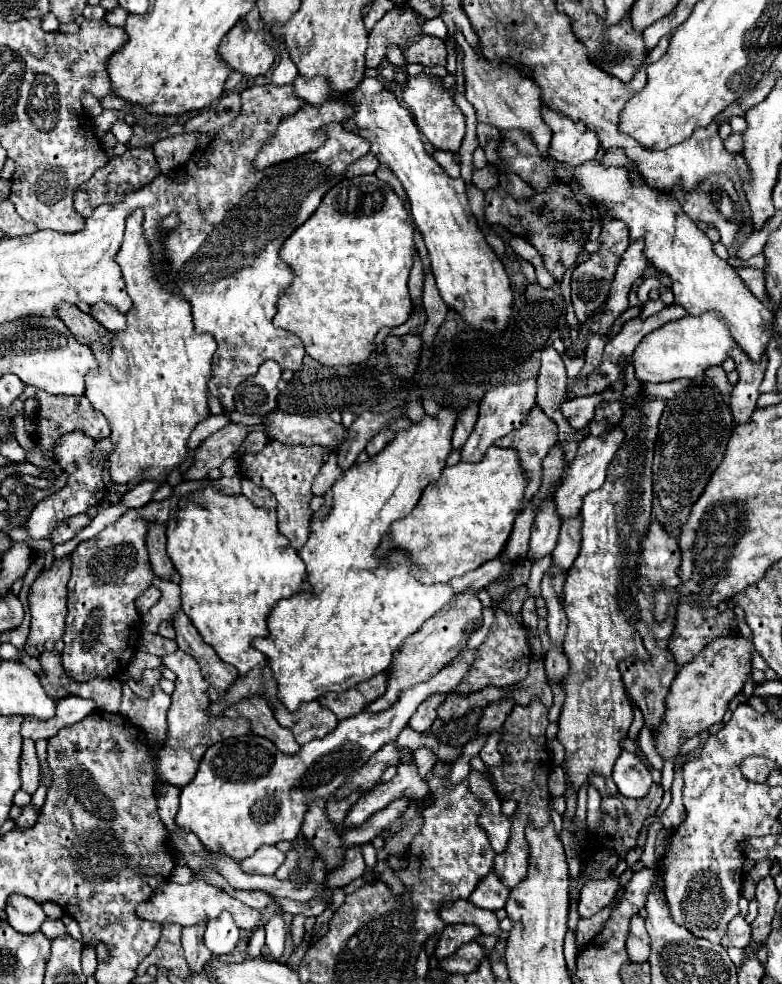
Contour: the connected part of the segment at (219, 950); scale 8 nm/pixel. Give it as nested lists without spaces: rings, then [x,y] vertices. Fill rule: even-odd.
[[[222,912],[218,918],[208,922],[204,942],[214,956],[230,954],[236,948],[238,940],[240,940],[240,928],[234,924],[228,912]]]

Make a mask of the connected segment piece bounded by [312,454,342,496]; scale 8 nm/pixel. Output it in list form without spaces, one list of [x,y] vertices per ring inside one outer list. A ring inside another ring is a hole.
[[[332,454],[330,460],[320,468],[318,476],[314,478],[314,482],[312,482],[312,494],[314,496],[322,496],[334,484],[334,480],[338,480],[340,476],[342,476],[342,470],[338,468],[336,456]]]

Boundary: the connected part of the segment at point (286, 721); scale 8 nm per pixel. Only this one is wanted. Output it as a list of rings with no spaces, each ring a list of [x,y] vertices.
[[[308,702],[302,704],[298,712],[290,714],[288,710],[284,710],[284,706],[280,704],[270,704],[274,708],[274,716],[280,722],[280,726],[284,728],[294,728],[294,738],[296,742],[308,742],[308,736],[326,736],[328,732],[334,730],[336,726],[336,716],[320,706],[318,702]]]

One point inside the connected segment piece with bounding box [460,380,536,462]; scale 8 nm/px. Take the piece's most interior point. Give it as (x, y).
(504, 407)

